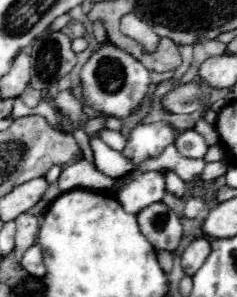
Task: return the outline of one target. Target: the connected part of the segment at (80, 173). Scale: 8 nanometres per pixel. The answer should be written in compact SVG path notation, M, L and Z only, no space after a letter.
M76 160L72 164L68 164L60 178L58 178L58 186L62 192L74 190L74 188L88 188L88 190L100 190L100 192L116 192L120 186L124 184L124 180L114 180L108 178L104 174L100 174L96 170L94 164L90 164L88 160Z

